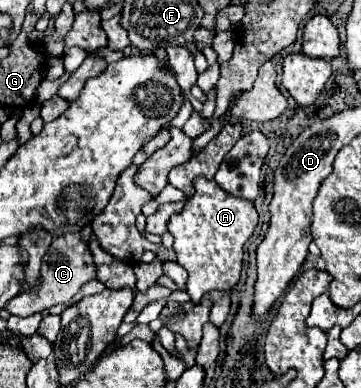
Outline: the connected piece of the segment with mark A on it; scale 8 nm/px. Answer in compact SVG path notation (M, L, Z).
M196 178L196 192L186 200L184 208L168 222L168 232L174 236L174 252L180 266L188 272L186 290L192 302L210 290L232 290L240 278L244 244L258 224L254 204L244 198L226 194L214 180Z

